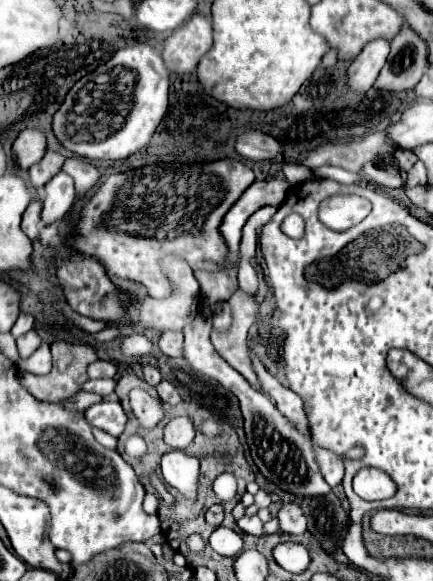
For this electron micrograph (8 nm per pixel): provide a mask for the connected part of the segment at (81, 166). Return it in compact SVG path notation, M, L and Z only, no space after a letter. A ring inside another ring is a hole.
M80 157L66 159L66 163L62 165L62 171L68 173L74 179L74 185L76 185L76 193L78 195L84 195L100 179L98 167L92 165L92 163L88 163L88 161L84 161L84 159L80 159Z

